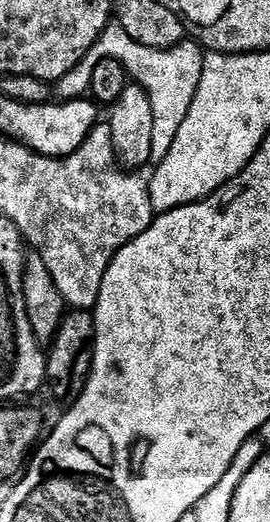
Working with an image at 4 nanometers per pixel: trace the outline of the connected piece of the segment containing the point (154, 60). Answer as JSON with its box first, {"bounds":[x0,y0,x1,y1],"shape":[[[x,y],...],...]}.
{"bounds":[57,24,204,162],"shape":[[[111,24],[102,31],[94,47],[78,66],[57,82],[57,97],[62,100],[83,97],[89,91],[90,73],[99,58],[120,60],[127,75],[142,86],[144,92],[148,92],[148,100],[152,104],[150,162],[162,162],[164,156],[168,156],[168,148],[172,148],[172,140],[176,140],[176,132],[180,132],[180,124],[184,124],[184,116],[188,116],[188,108],[192,108],[192,100],[196,100],[196,88],[200,88],[200,76],[204,72],[203,47],[193,40],[184,40],[180,45],[167,50],[148,48],[144,44],[136,44],[136,40],[132,40],[132,36],[128,36],[122,26]]]}

